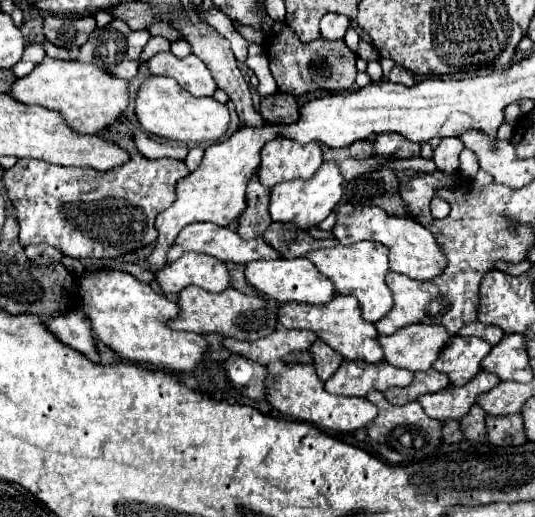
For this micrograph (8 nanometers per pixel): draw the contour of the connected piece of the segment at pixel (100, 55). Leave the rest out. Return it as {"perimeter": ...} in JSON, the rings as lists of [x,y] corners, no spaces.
{"perimeter":[[[113,20],[111,24],[103,26],[103,28],[97,28],[89,40],[79,48],[79,56],[77,60],[79,62],[87,62],[87,64],[95,64],[97,68],[101,68],[103,72],[107,72],[109,76],[115,76],[115,78],[123,78],[123,80],[129,80],[137,74],[139,70],[139,54],[141,50],[145,48],[149,40],[149,32],[147,30],[129,30],[129,26],[121,20]]]}

